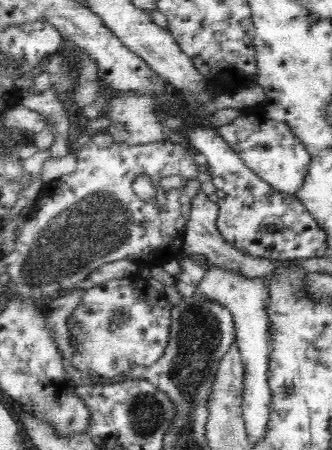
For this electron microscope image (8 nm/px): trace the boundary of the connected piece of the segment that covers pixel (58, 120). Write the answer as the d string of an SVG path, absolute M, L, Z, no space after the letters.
M29 87L27 90L20 91L19 104L24 108L44 114L52 123L52 129L55 132L55 142L49 148L52 157L64 158L67 156L70 149L70 119L68 119L62 97L52 89L38 92L34 87Z

